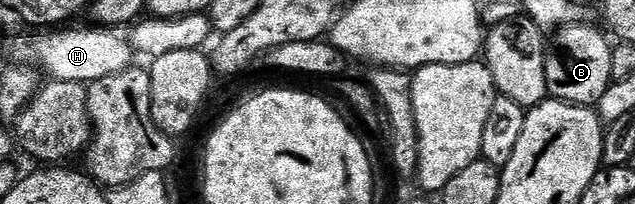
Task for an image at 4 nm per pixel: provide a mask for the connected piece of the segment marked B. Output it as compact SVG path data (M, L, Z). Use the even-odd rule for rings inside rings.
M567 25L557 32L558 55L545 56L546 93L561 103L577 107L594 107L604 97L612 82L612 53L614 47L605 34L587 25Z

